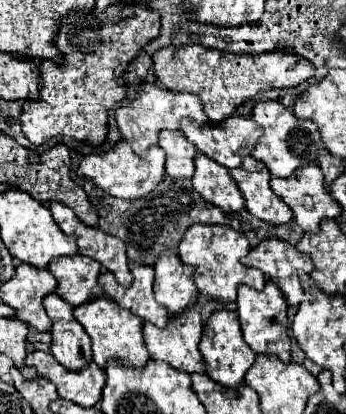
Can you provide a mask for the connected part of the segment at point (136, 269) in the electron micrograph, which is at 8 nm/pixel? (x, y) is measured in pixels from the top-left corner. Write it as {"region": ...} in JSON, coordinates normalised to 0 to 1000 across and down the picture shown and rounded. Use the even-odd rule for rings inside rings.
{"region":[[[379,638],[379,662],[384,681],[373,691],[350,691],[321,657],[292,662],[286,686],[350,744],[367,744],[402,768],[471,792],[488,773],[488,758],[442,715],[442,647],[431,647],[431,638]]]}

